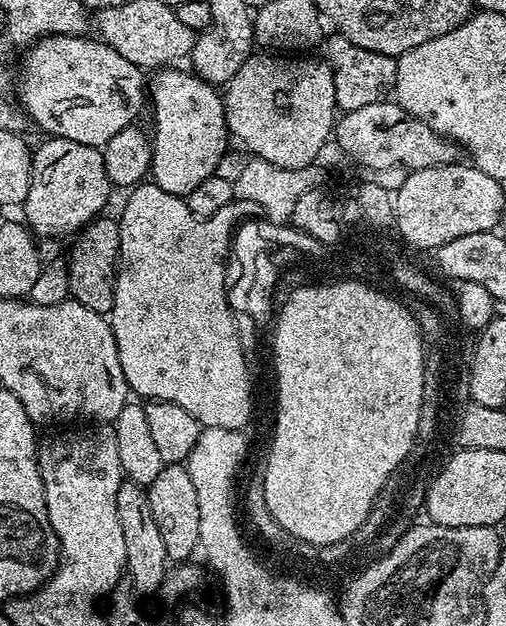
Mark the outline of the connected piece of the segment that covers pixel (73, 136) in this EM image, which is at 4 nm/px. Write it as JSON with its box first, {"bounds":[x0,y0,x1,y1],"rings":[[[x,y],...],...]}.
{"bounds":[18,34,145,148],"rings":[[[50,34],[23,54],[24,79],[18,82],[18,101],[31,125],[41,126],[45,135],[103,148],[110,136],[137,121],[144,106],[145,71],[104,42],[79,34]]]}

